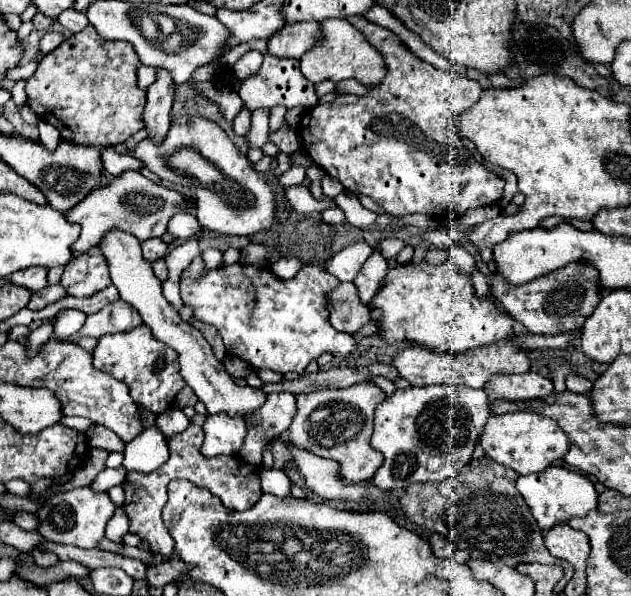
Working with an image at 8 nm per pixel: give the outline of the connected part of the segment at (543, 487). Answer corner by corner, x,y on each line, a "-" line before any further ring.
551,465
541,473
519,475
515,487
523,495
523,499
527,501
531,515
537,519
537,525
543,531
549,531
553,525
567,523
571,517
583,517
589,511
593,511
599,503
597,501
599,495
595,491
591,479
581,473
571,471
567,467
561,467
561,465

